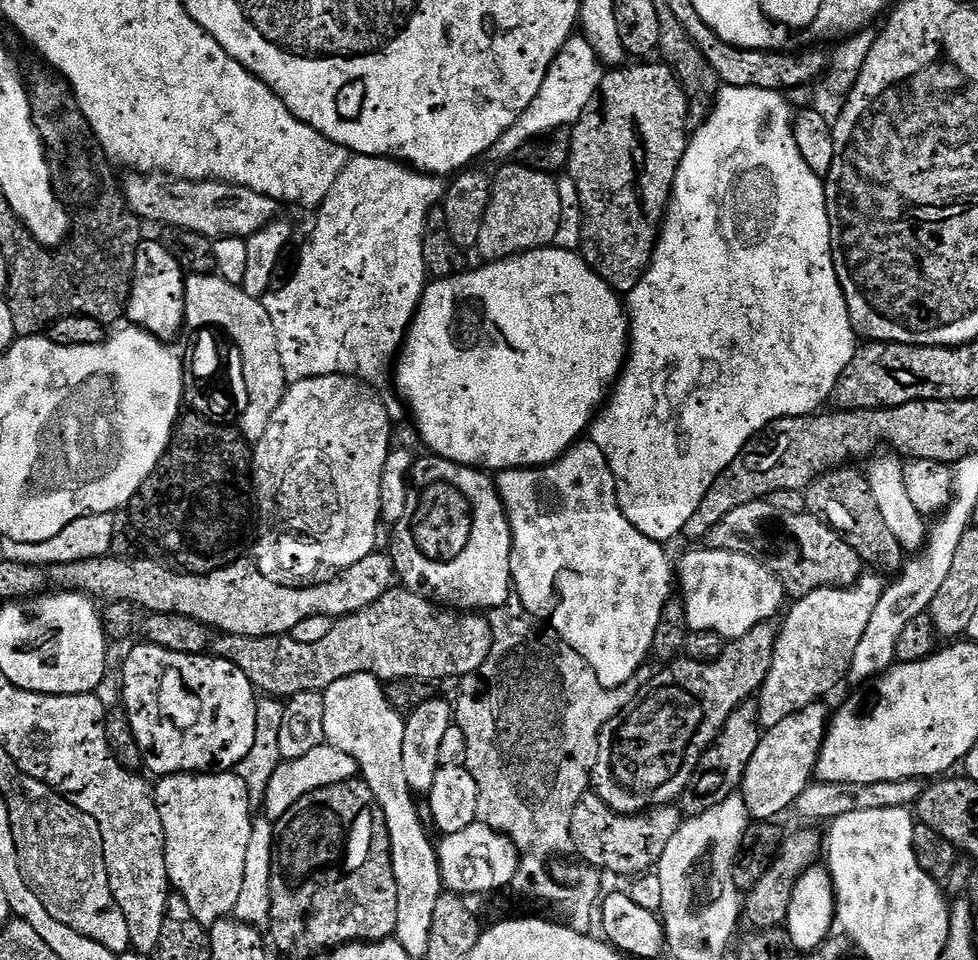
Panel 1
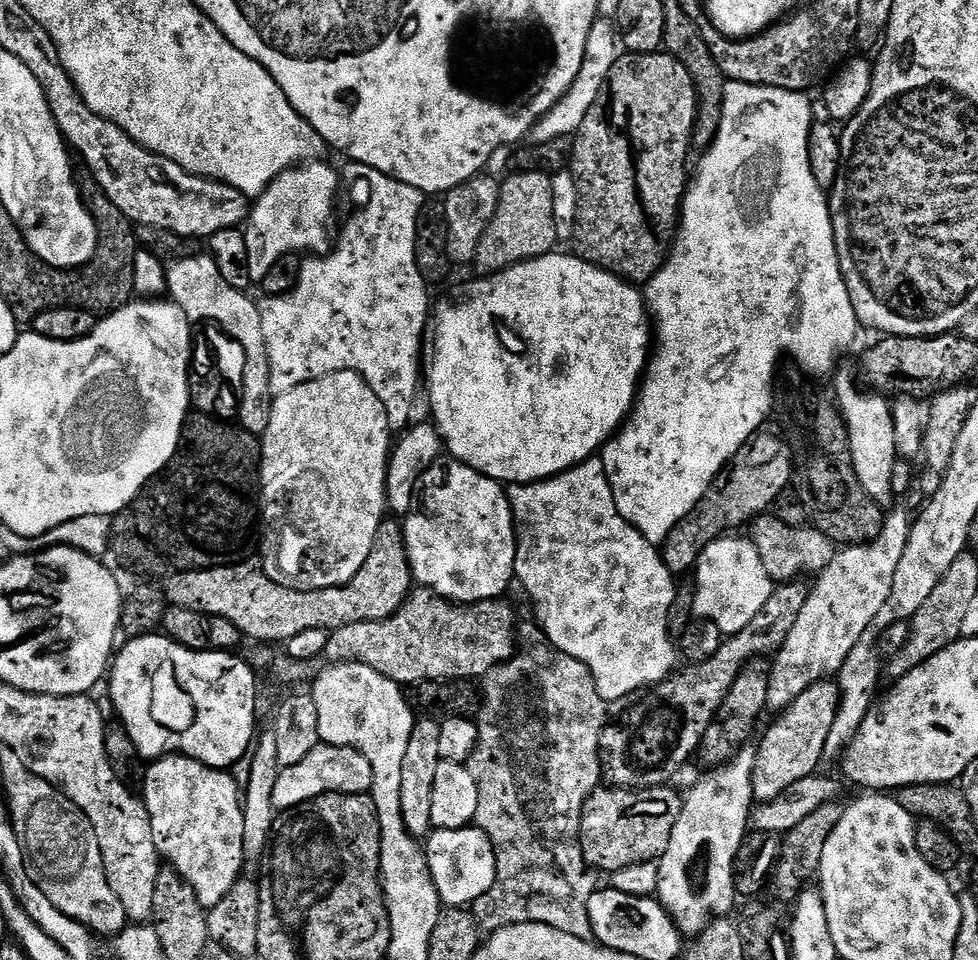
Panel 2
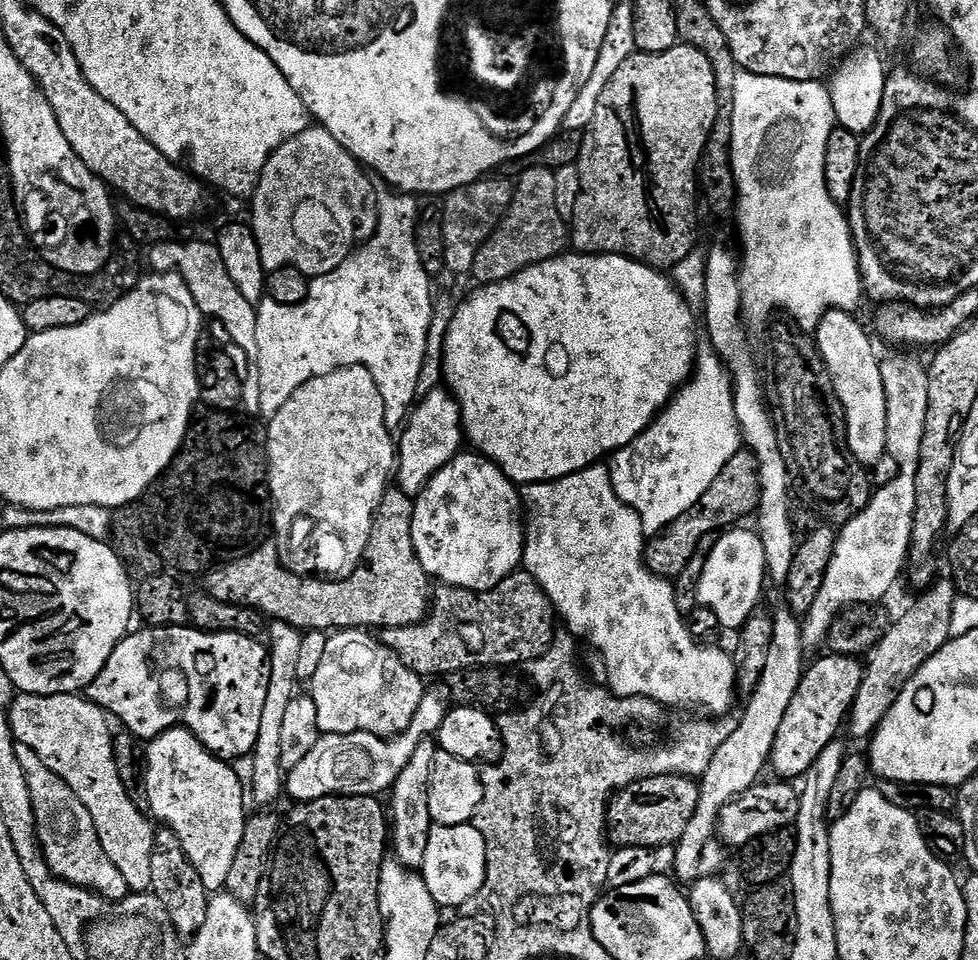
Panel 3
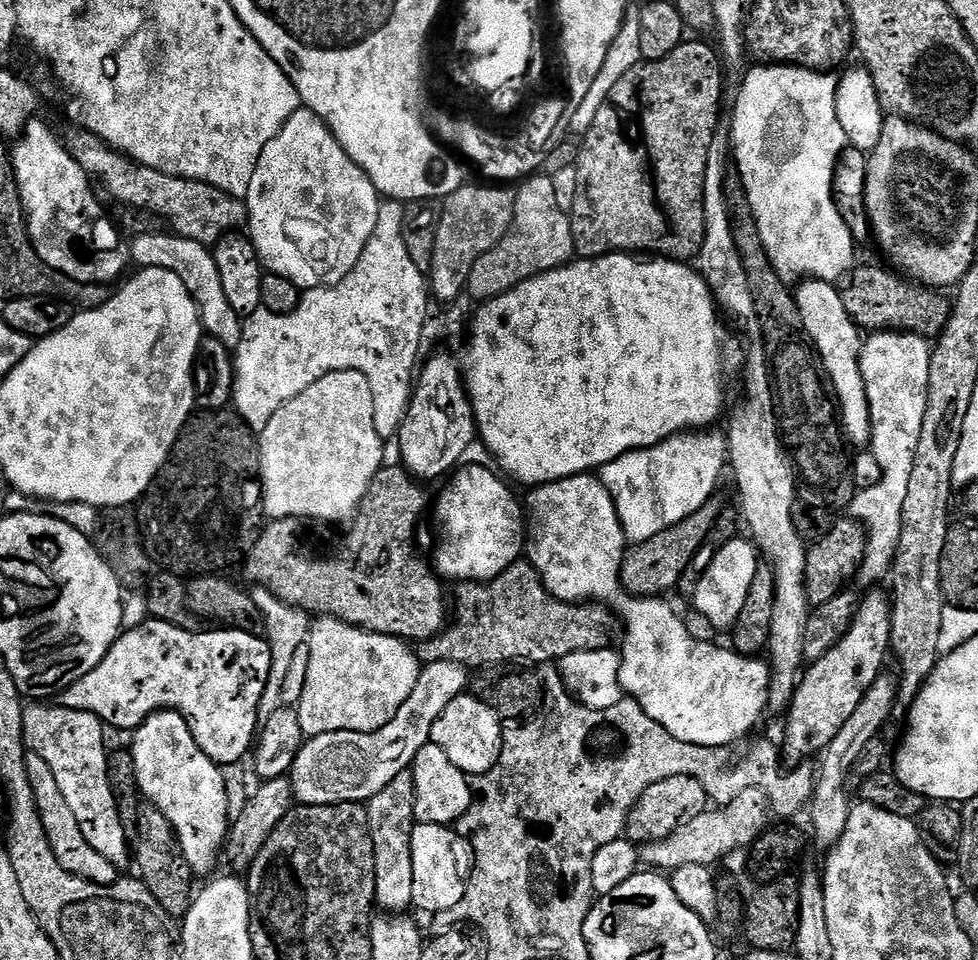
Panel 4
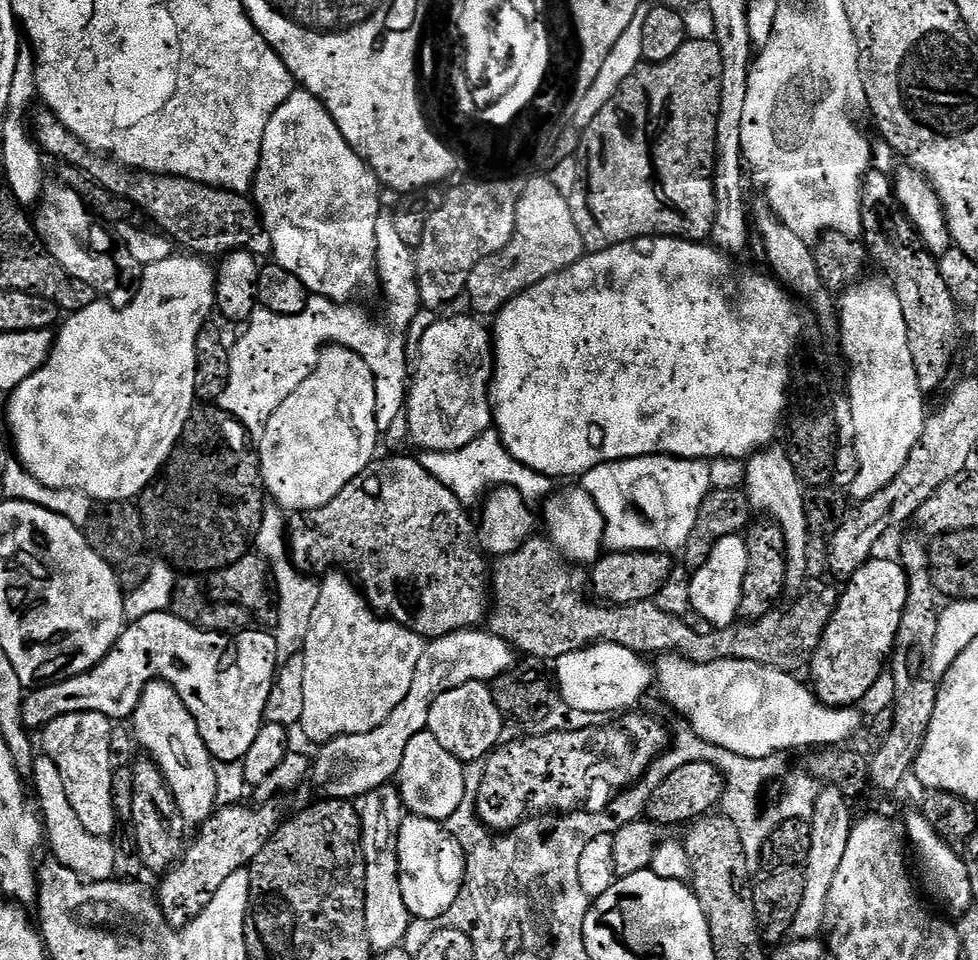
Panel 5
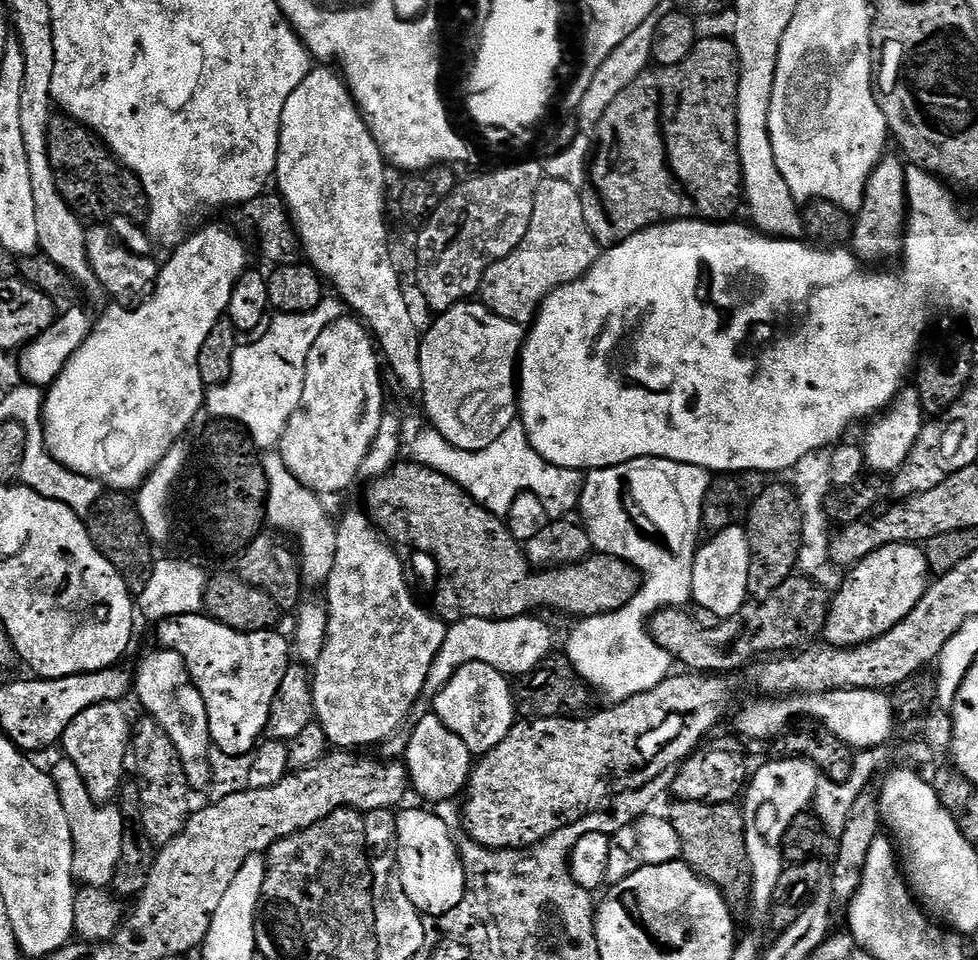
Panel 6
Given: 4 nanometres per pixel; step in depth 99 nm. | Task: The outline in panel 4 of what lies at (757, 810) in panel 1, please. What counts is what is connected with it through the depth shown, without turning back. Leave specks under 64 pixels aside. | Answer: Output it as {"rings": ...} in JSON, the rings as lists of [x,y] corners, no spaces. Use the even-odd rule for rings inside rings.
{"rings":[[[872,590],[867,597],[861,599],[860,606],[853,619],[852,625],[840,641],[824,657],[811,661],[806,671],[801,675],[797,685],[796,693],[792,696],[792,702],[786,709],[788,721],[784,724],[784,744],[782,743],[783,759],[789,765],[801,765],[807,761],[807,756],[823,753],[831,746],[835,735],[842,730],[850,714],[854,713],[855,707],[861,702],[863,695],[870,689],[876,679],[885,671],[884,663],[890,660],[890,649],[892,646],[891,620],[892,604],[889,597]]]}

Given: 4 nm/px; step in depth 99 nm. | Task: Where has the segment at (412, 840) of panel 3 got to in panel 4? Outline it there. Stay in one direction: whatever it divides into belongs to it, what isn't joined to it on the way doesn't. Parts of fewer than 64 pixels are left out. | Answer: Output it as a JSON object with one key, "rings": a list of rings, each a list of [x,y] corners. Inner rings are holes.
{"rings":[[[405,770],[394,778],[377,796],[367,801],[368,825],[374,842],[374,870],[376,871],[376,904],[384,907],[388,914],[400,914],[405,911],[404,907],[412,904],[412,891],[414,890],[414,862],[412,861],[412,829],[417,823],[414,814],[414,782],[411,771]]]}

